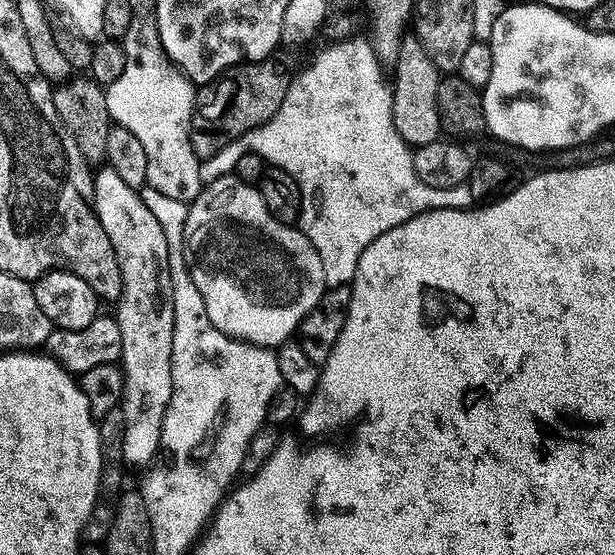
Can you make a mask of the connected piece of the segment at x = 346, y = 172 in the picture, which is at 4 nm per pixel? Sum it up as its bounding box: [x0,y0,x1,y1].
[250,39,474,287]

